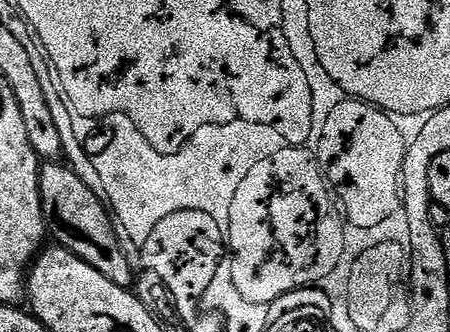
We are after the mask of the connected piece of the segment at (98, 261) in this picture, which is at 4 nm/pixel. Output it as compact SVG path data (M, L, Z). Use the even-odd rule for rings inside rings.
M60 160L45 161L40 167L40 195L44 197L47 229L51 237L52 234L56 237L53 239L59 245L64 246L74 256L86 260L90 268L98 268L98 272L102 272L106 280L114 280L114 284L119 286L133 285L133 259L116 235L116 225L112 222L112 215L109 214L104 199L87 186L71 165Z

